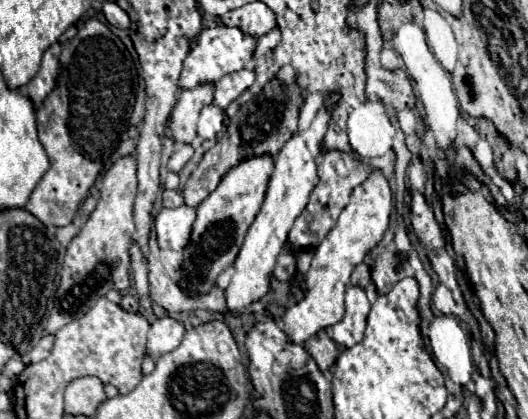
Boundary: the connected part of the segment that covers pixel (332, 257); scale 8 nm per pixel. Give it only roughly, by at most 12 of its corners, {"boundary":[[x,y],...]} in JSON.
{"boundary":[[382,171],[352,191],[284,315],[304,343],[344,317],[354,267],[392,211]]}

